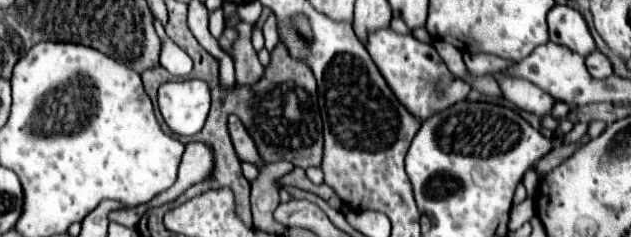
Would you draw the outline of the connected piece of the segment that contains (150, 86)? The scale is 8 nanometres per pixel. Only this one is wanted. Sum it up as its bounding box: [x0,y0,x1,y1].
[140,66,168,104]

